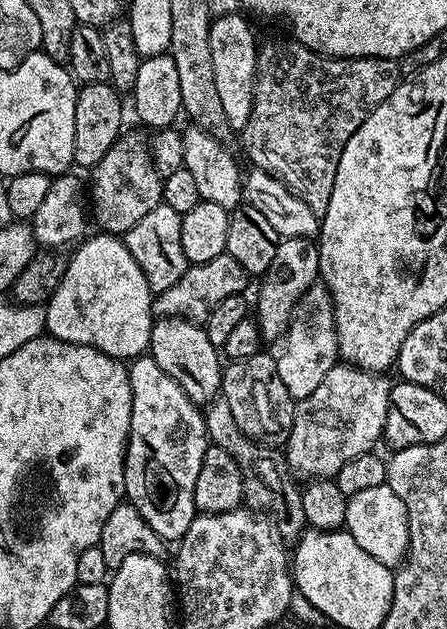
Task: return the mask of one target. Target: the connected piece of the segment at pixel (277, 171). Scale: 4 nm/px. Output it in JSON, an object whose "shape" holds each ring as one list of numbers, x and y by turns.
{"shape":[[288,37,278,40,277,43,268,43,265,47,263,44,256,57,256,100,252,103,250,121,242,132,244,147,248,150,249,157,252,158,251,166,268,171,281,183,286,184,302,201,306,201,306,205,310,205,310,209,316,216,324,216,330,205,330,193,334,193,334,177,338,177,338,161,342,161,342,149,346,149,346,141,350,141,350,137,354,137,354,133,360,128,362,121,366,121,366,117,370,117,370,113,374,109,378,109,378,105,382,105,386,101,386,97,390,97,390,93,394,93,394,89,401,81,402,72,399,62,395,59,334,59,320,55,317,51,311,51,309,47,303,47,302,44]]}

